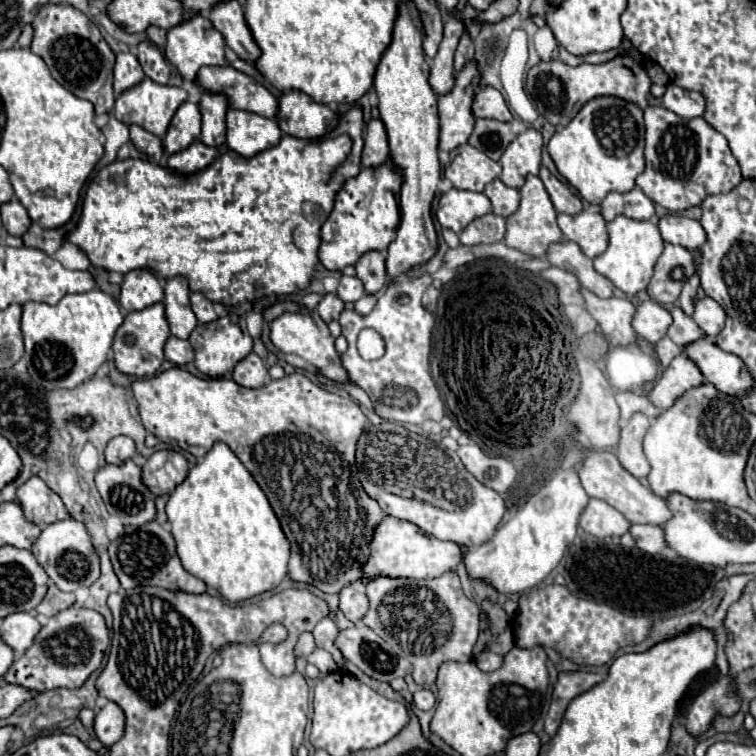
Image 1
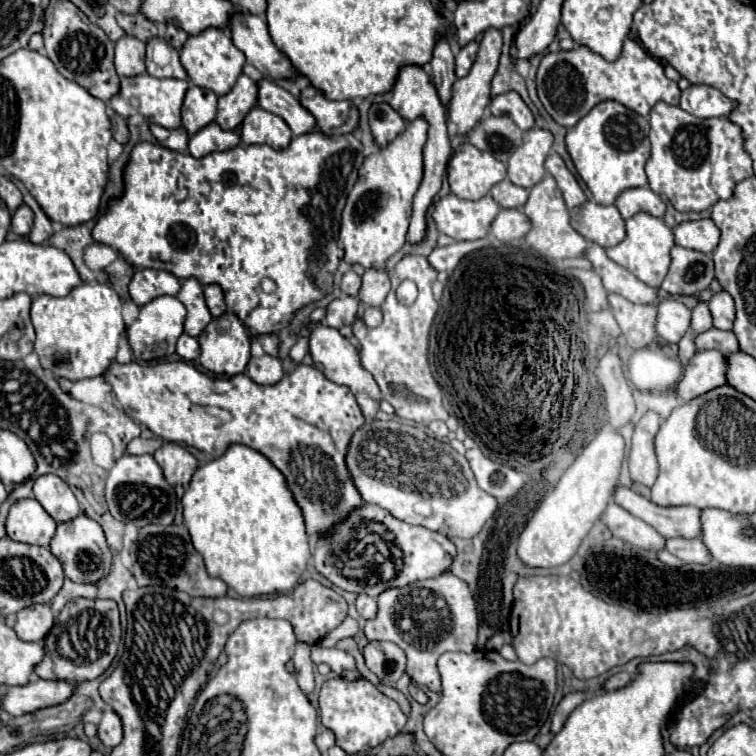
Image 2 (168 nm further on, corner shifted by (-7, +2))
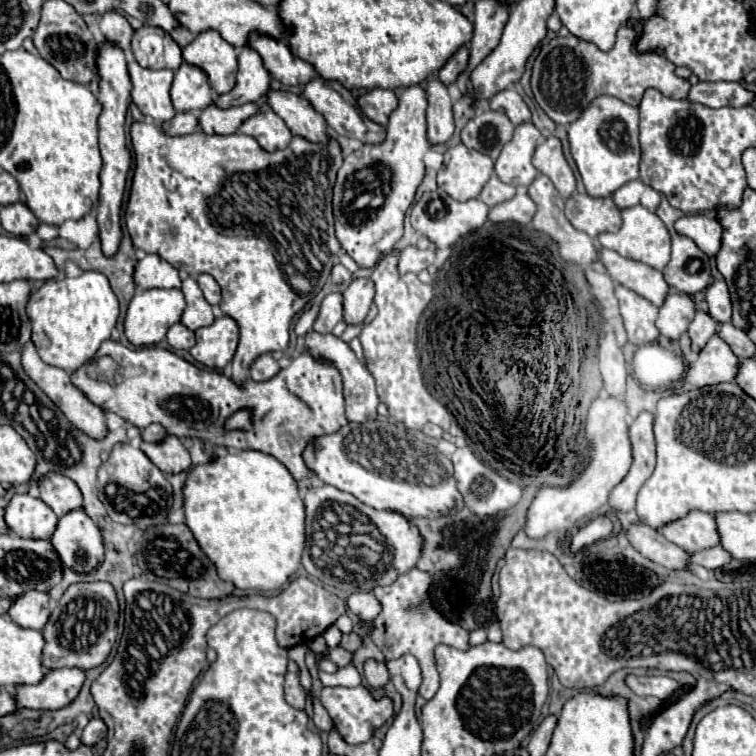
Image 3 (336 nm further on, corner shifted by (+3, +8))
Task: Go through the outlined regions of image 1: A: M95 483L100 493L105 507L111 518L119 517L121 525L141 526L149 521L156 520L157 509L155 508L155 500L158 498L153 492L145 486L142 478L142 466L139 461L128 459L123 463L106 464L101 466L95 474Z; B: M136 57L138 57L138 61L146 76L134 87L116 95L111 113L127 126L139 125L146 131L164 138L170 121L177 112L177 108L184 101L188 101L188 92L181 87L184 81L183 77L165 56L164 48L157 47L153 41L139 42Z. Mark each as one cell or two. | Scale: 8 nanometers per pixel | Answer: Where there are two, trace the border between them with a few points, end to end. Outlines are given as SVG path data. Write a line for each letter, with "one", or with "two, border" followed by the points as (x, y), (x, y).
A: one
B: two, border (146, 76), (160, 84), (180, 86)

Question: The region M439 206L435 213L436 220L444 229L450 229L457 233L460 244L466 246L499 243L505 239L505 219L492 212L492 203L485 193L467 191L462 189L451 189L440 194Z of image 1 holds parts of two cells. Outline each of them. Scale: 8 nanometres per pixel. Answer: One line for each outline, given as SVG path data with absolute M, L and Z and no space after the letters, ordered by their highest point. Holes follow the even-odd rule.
M451 189L440 194L436 220L444 229L460 235L473 220L492 212L492 203L485 193Z
M490 212L473 220L469 226L458 235L460 244L466 246L499 243L505 239L505 219Z

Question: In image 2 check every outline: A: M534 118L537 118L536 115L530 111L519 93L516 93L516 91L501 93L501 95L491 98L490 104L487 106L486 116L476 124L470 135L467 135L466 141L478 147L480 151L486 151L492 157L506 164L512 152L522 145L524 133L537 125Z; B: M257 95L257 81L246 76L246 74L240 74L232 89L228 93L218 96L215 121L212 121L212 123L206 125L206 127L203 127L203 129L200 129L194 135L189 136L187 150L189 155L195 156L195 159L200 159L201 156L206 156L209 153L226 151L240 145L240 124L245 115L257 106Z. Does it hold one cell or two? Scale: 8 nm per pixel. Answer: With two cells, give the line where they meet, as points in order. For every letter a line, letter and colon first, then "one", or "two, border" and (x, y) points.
A: two, border (487, 113), (507, 115), (524, 132)
B: two, border (214, 121), (224, 130), (231, 130), (233, 128), (238, 130)

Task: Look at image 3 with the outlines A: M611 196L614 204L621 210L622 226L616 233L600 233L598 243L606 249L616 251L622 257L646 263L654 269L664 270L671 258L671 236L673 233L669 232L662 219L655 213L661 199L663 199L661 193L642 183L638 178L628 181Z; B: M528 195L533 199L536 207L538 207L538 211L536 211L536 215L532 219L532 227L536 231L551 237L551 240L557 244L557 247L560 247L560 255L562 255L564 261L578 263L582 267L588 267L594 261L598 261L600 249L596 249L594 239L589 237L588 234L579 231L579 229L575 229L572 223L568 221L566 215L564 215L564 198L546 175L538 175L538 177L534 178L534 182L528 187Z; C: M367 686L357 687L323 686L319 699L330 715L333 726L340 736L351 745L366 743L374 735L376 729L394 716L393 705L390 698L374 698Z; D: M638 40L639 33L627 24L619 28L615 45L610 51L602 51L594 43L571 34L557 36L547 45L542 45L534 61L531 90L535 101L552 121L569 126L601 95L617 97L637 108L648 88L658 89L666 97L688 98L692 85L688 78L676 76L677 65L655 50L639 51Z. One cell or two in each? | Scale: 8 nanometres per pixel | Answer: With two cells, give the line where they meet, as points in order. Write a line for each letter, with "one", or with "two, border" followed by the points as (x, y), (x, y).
A: two, border (621, 210), (627, 206), (642, 204), (654, 212)
B: one
C: one
D: one

